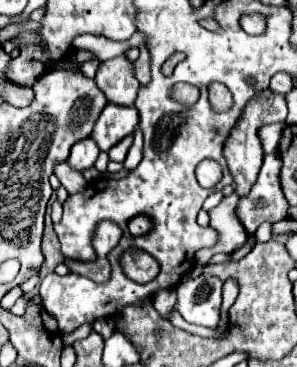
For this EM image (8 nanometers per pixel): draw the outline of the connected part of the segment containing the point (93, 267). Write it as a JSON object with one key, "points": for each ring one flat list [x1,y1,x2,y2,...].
{"points":[[97,258,95,262,71,262,65,260,71,272,91,278,93,282,107,282,111,278,111,266,107,258]]}

